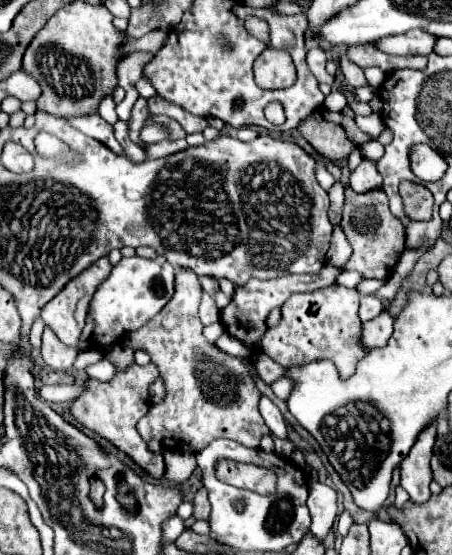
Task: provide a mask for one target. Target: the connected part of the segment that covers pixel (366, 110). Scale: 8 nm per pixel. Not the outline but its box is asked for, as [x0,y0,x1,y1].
[344,92,372,116]

